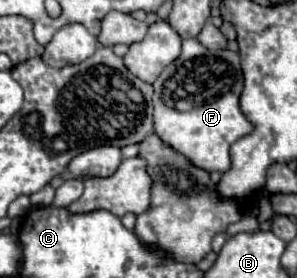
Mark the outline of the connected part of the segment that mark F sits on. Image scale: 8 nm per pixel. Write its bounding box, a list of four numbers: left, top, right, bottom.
[154,39,252,171]

